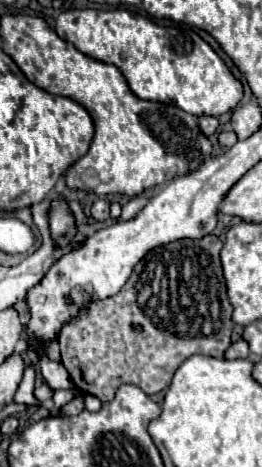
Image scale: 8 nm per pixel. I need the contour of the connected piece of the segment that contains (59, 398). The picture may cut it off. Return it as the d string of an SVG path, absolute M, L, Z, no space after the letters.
M56 390L54 392L54 408L50 410L50 416L58 416L60 414L60 408L68 402L68 400L72 400L74 398L74 392L72 390Z

